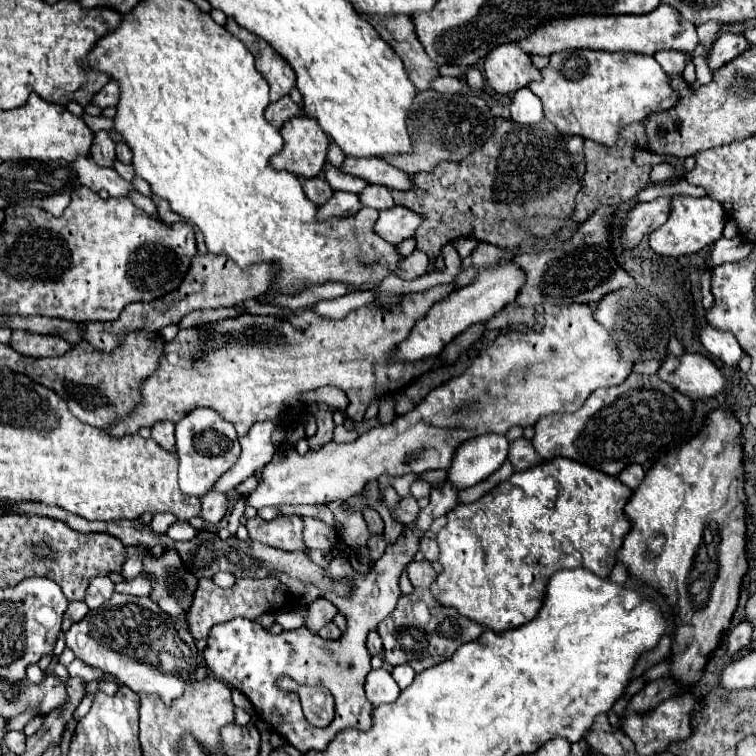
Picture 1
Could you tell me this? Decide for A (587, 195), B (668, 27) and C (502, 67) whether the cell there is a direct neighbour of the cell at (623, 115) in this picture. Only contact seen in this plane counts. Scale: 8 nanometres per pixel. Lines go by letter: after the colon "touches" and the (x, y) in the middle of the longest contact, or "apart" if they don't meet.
A: touches (618, 137)
B: touches (602, 50)
C: touches (536, 80)

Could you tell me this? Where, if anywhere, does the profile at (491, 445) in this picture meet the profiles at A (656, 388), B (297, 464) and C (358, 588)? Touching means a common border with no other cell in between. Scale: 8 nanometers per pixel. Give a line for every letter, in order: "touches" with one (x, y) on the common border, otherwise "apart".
A: apart
B: touches (469, 440)
C: touches (453, 484)

